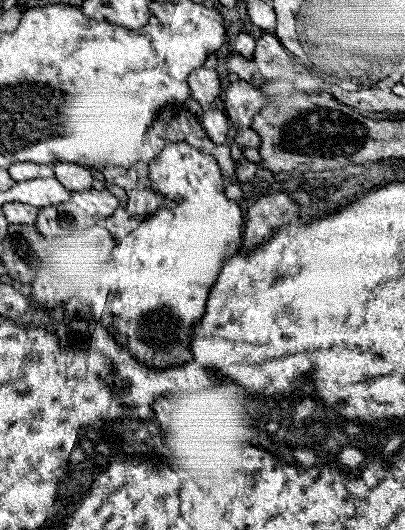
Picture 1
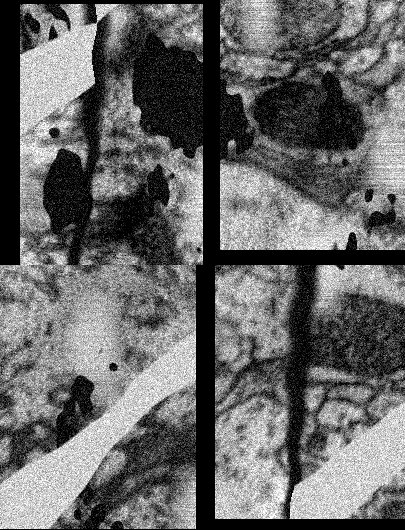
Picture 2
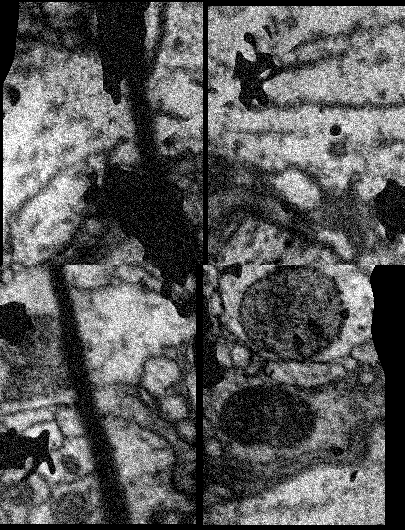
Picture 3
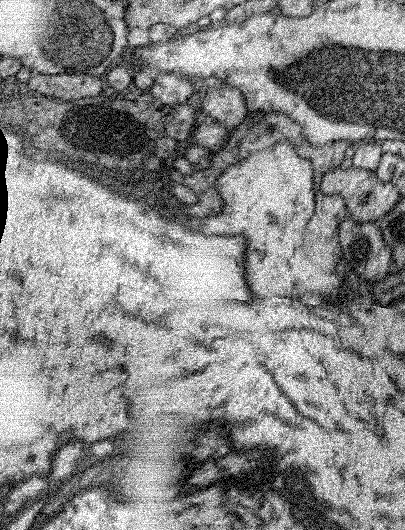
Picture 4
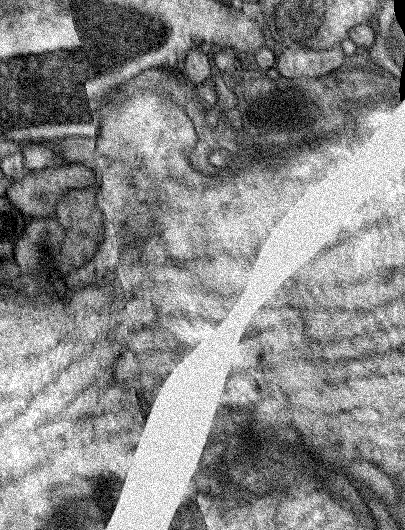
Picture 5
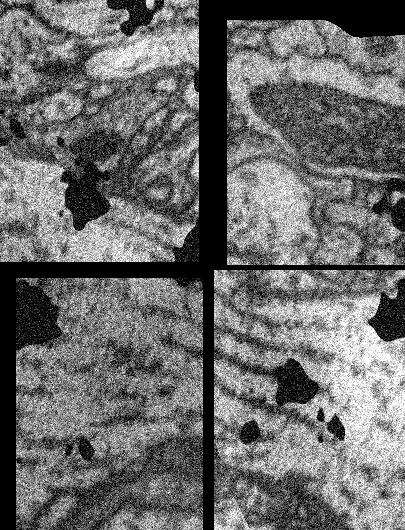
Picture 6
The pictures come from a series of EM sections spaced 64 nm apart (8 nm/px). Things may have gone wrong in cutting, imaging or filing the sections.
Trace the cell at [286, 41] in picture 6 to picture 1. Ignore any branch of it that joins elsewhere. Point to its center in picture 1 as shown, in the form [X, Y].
[118, 3]

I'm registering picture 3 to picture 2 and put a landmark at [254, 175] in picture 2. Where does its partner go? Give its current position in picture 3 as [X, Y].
[321, 483]

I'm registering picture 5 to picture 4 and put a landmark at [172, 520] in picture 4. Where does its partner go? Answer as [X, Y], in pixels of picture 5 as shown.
[226, 517]

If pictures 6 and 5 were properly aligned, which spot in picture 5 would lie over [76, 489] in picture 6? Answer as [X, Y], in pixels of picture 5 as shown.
[357, 467]

